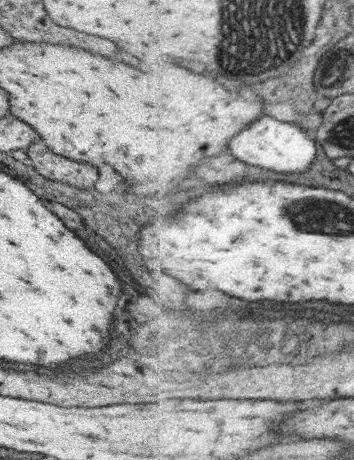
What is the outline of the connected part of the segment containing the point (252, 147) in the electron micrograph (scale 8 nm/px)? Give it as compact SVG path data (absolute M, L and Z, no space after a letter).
M265 115L245 129L243 133L232 141L234 155L250 165L258 165L264 169L284 171L284 173L303 174L312 169L318 159L318 145L316 140L310 139L306 130L294 122L284 122L272 116Z

